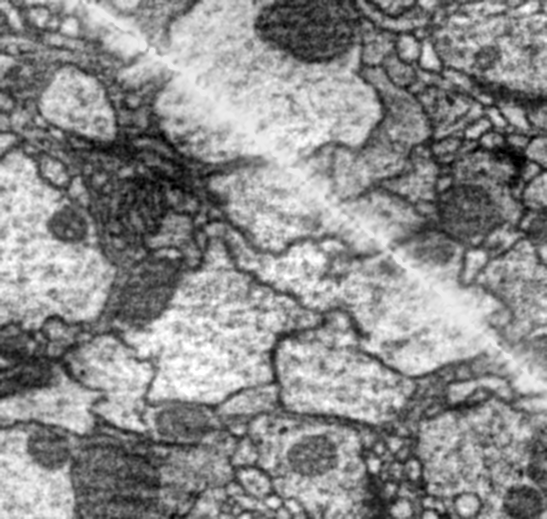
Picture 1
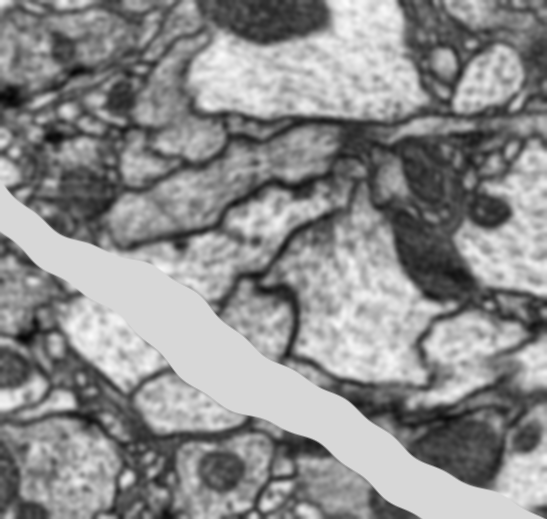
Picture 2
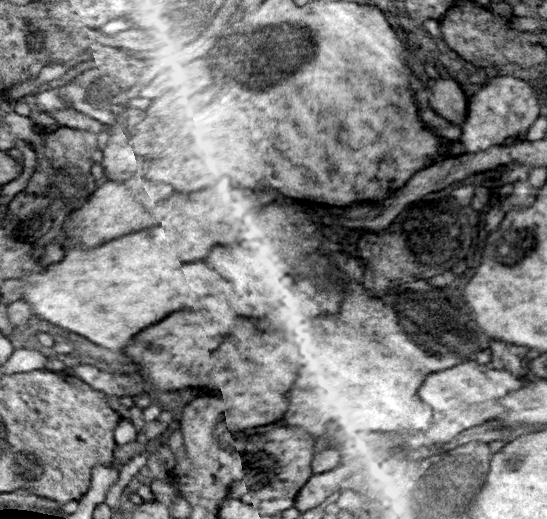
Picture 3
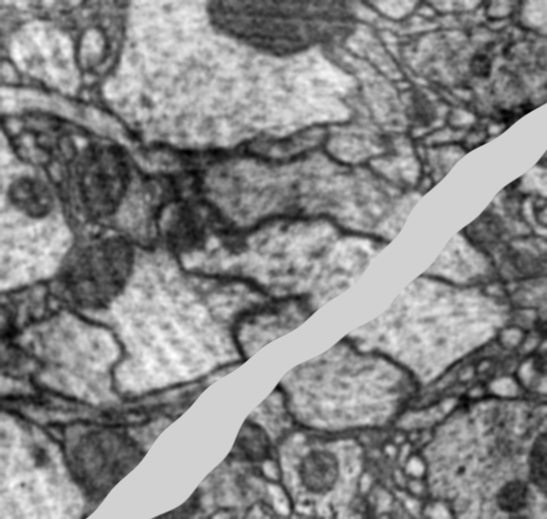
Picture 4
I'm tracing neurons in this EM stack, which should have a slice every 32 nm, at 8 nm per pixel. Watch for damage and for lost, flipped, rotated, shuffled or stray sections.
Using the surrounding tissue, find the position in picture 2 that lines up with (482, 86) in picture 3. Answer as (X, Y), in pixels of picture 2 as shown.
(475, 52)

